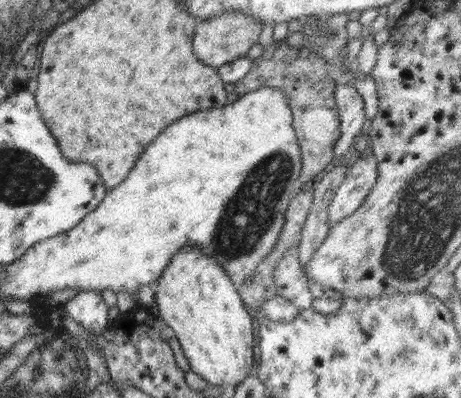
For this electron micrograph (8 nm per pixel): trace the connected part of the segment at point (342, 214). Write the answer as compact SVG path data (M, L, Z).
M368 150L348 167L346 177L337 187L328 208L330 226L351 216L363 204L375 186L377 176L377 159Z

